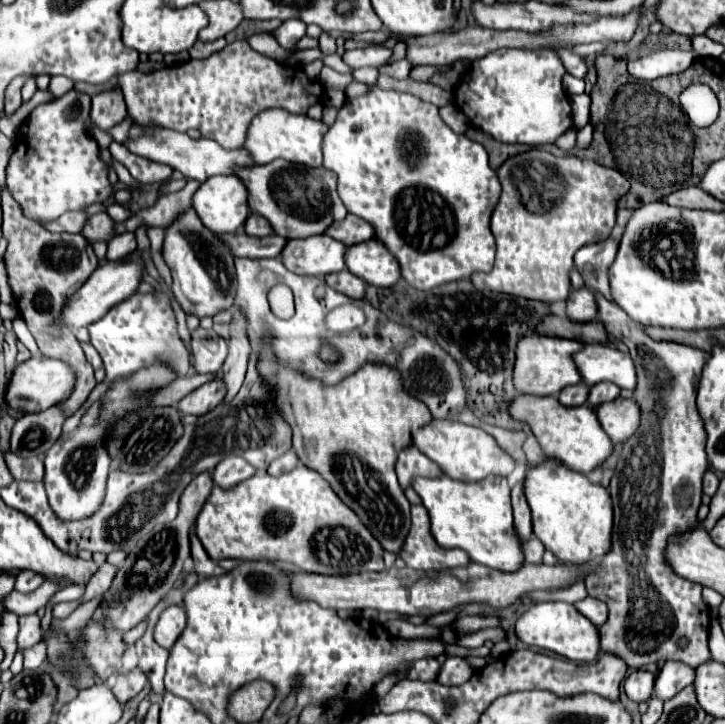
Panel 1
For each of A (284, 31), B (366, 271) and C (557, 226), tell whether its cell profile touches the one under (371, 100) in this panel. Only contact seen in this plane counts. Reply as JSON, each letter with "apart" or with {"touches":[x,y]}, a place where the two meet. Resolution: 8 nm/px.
{"A":"apart","B":{"touches":[392,255]},"C":{"touches":[491,229]}}

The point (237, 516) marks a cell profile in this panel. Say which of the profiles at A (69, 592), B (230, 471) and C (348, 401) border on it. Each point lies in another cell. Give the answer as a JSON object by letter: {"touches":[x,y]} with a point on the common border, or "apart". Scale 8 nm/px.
{"A":"apart","B":{"touches":[236,484]},"C":{"touches":[345,503]}}

